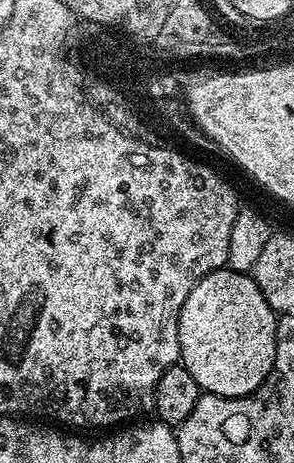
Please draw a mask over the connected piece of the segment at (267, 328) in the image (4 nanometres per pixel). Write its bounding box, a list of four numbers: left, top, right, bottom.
[179,268,277,397]

